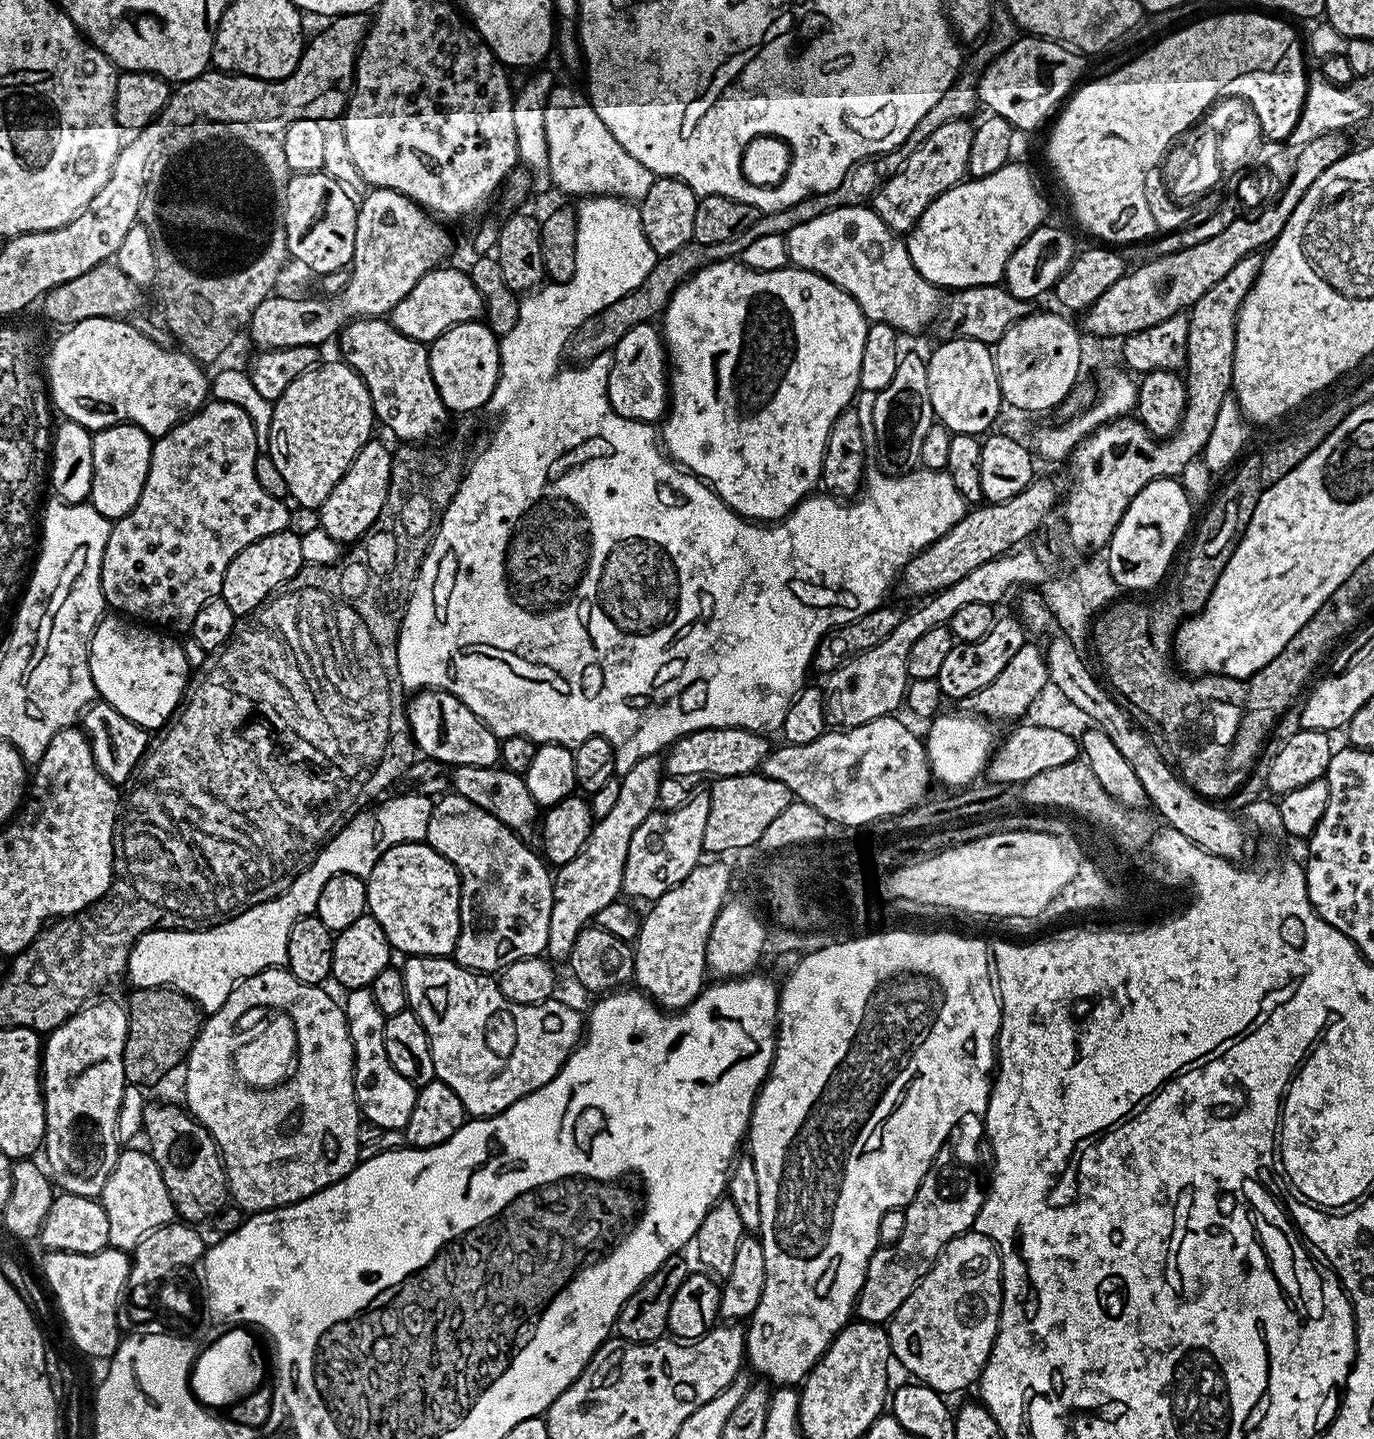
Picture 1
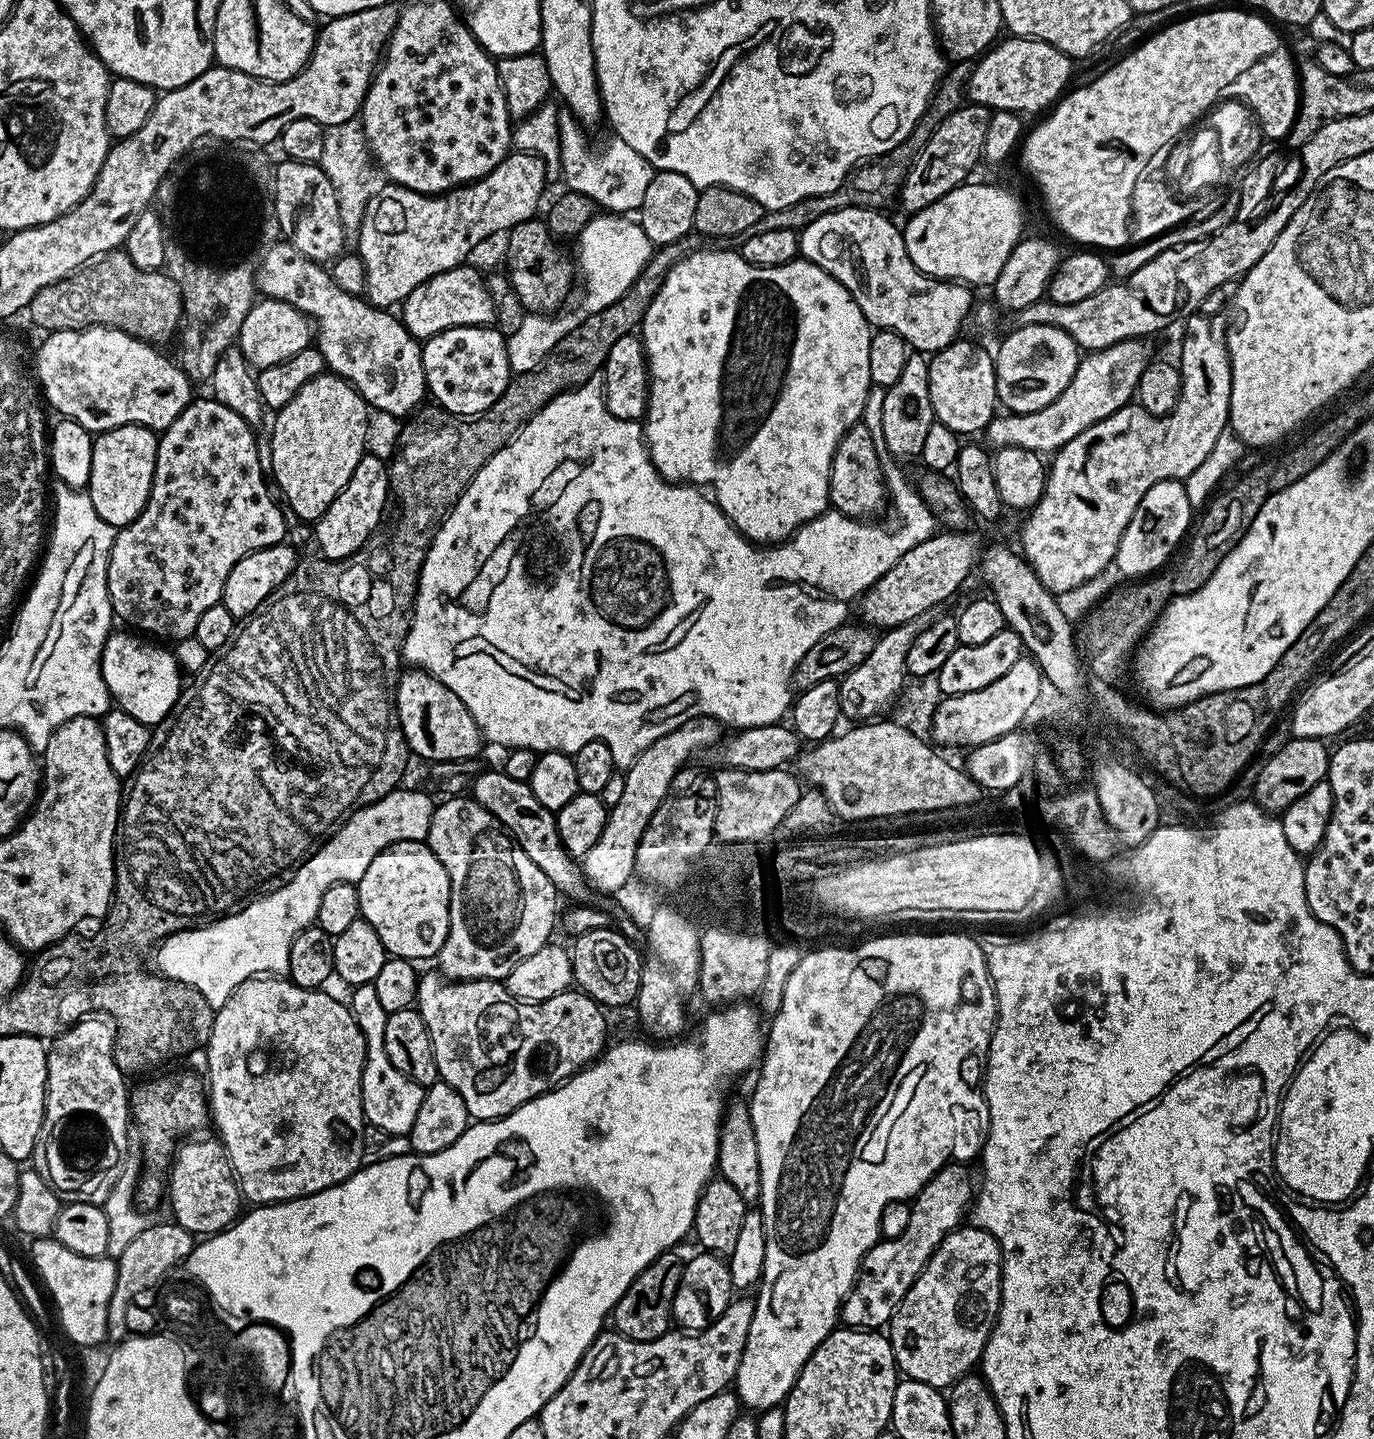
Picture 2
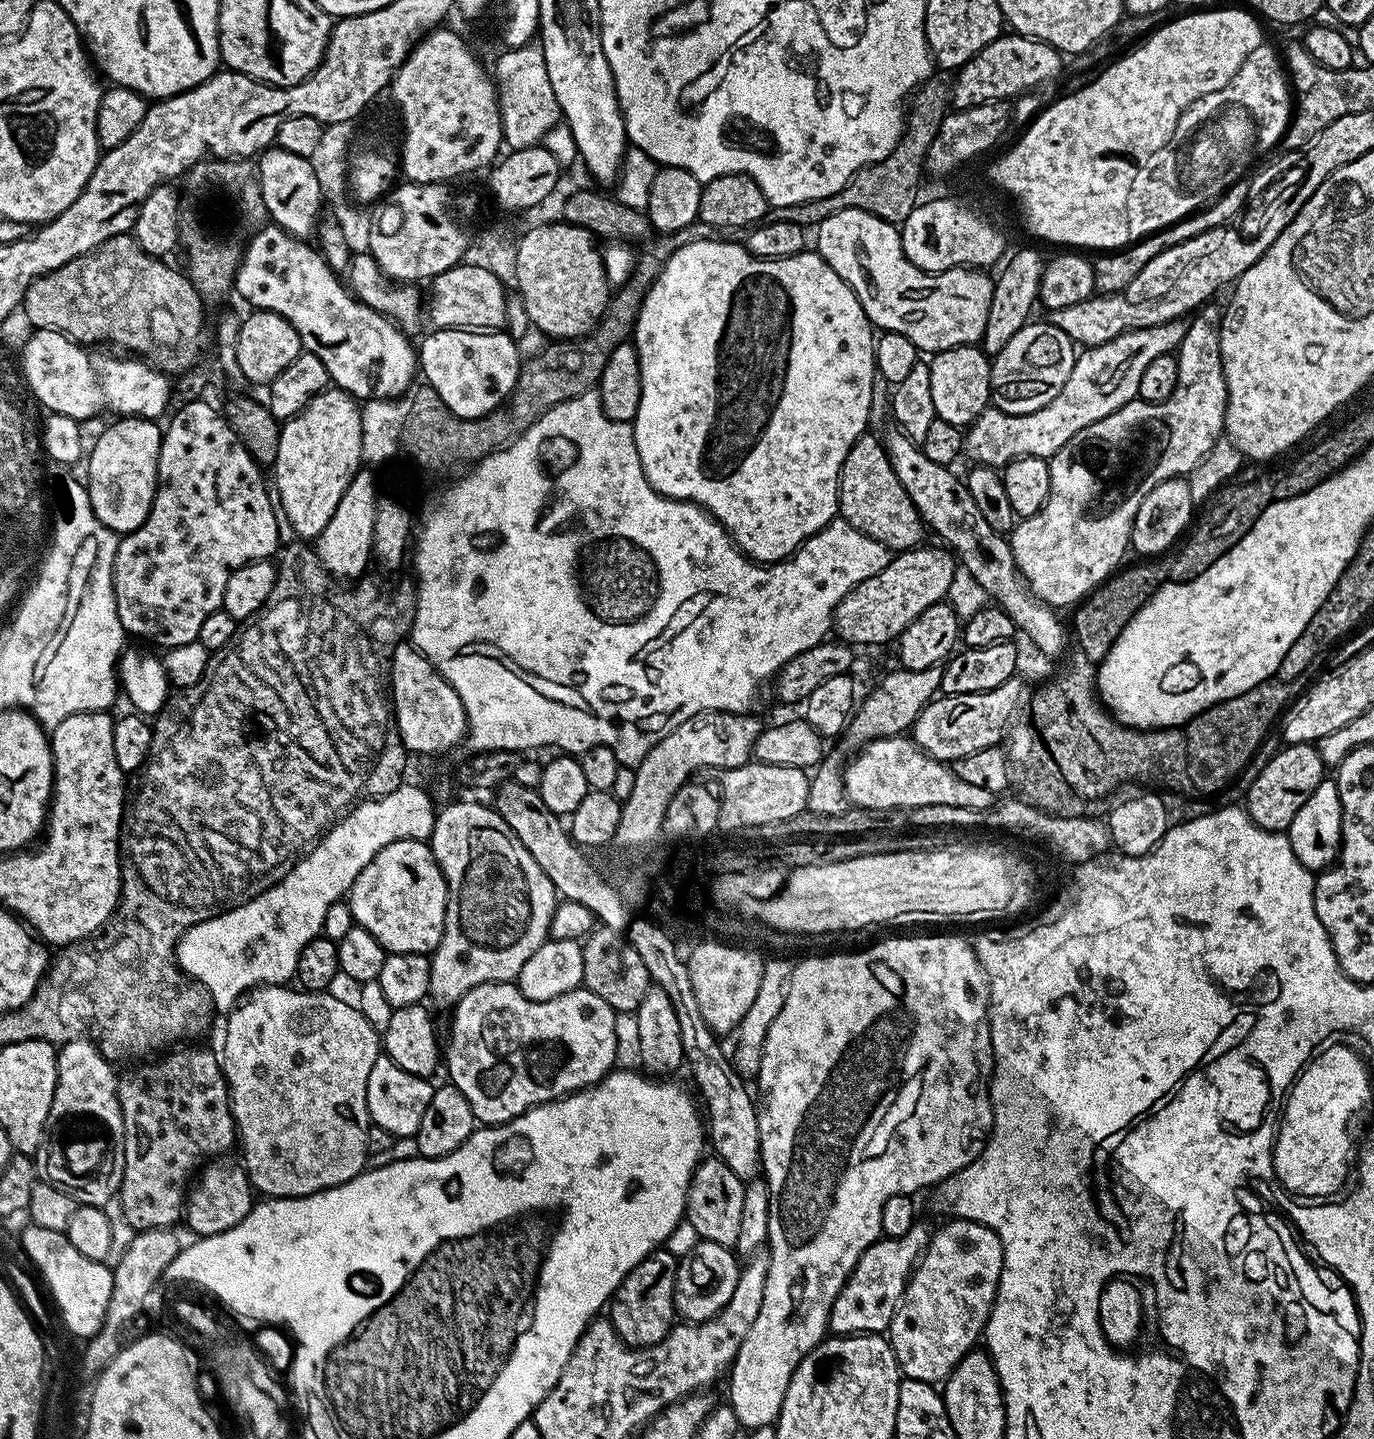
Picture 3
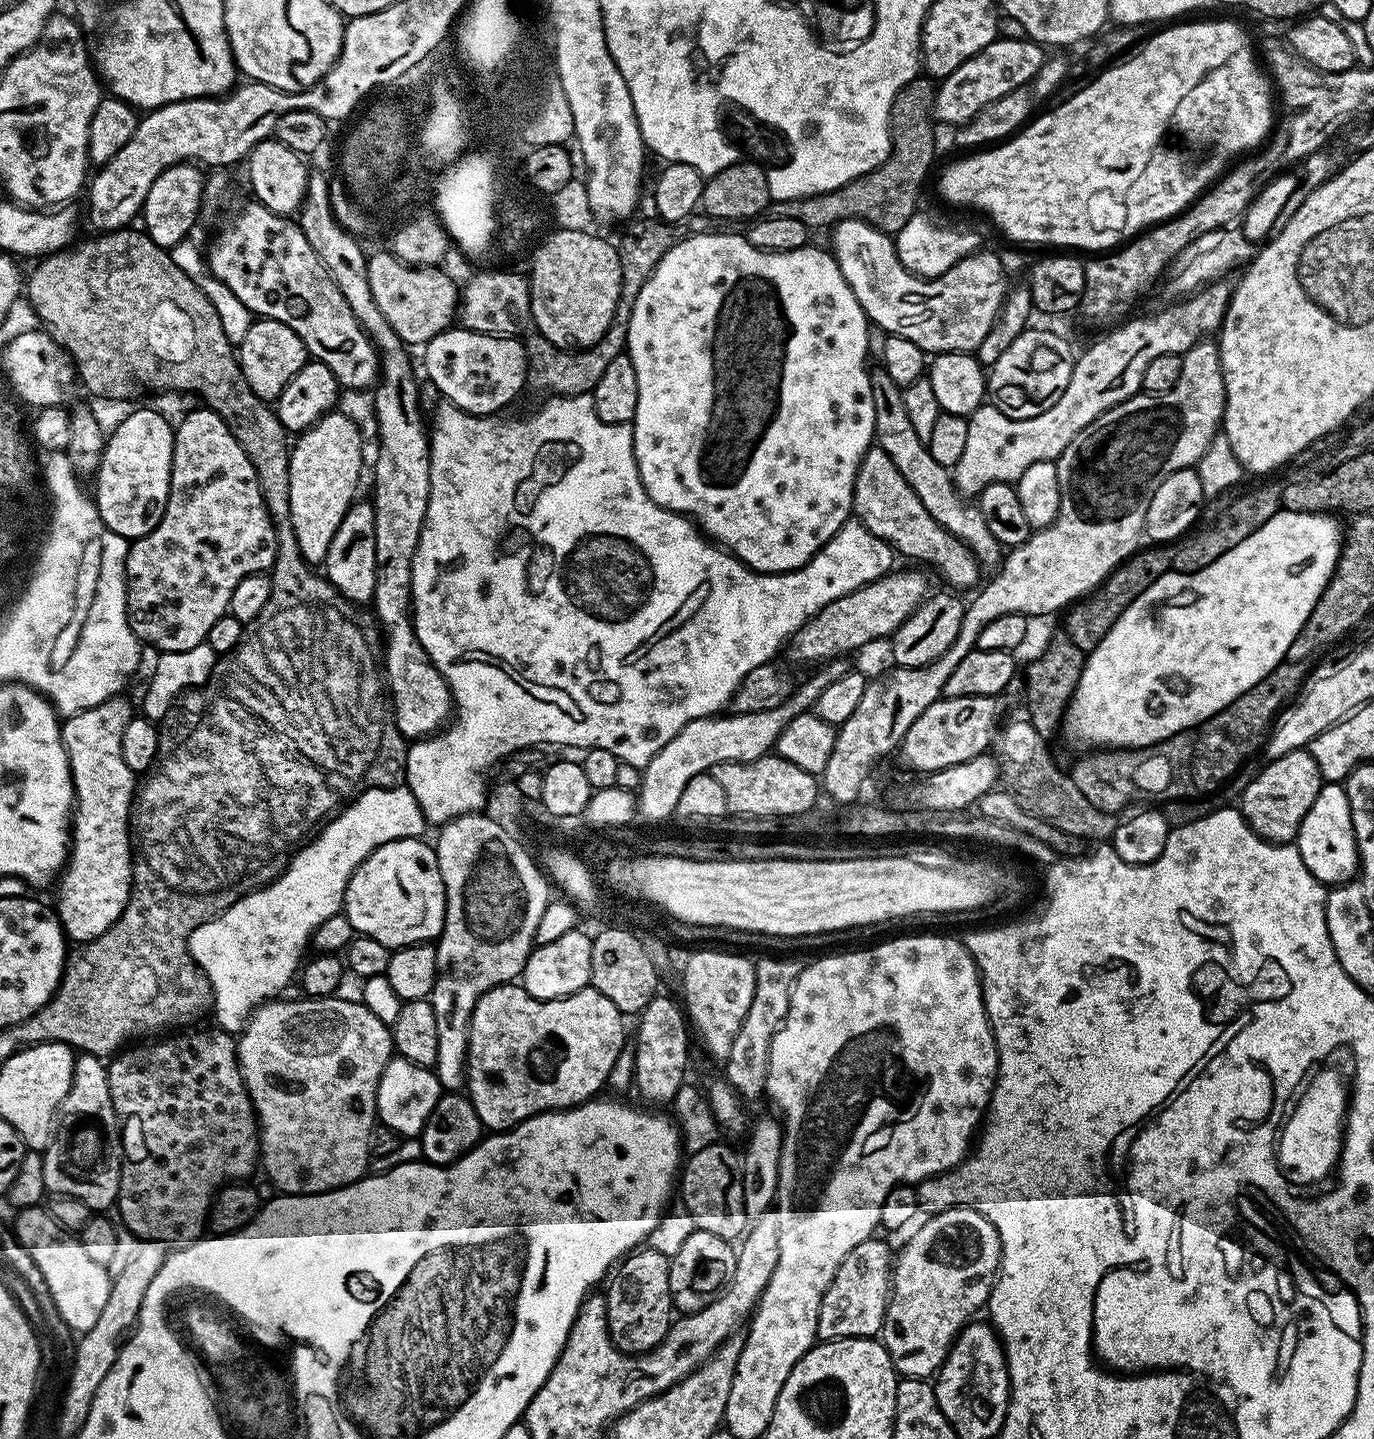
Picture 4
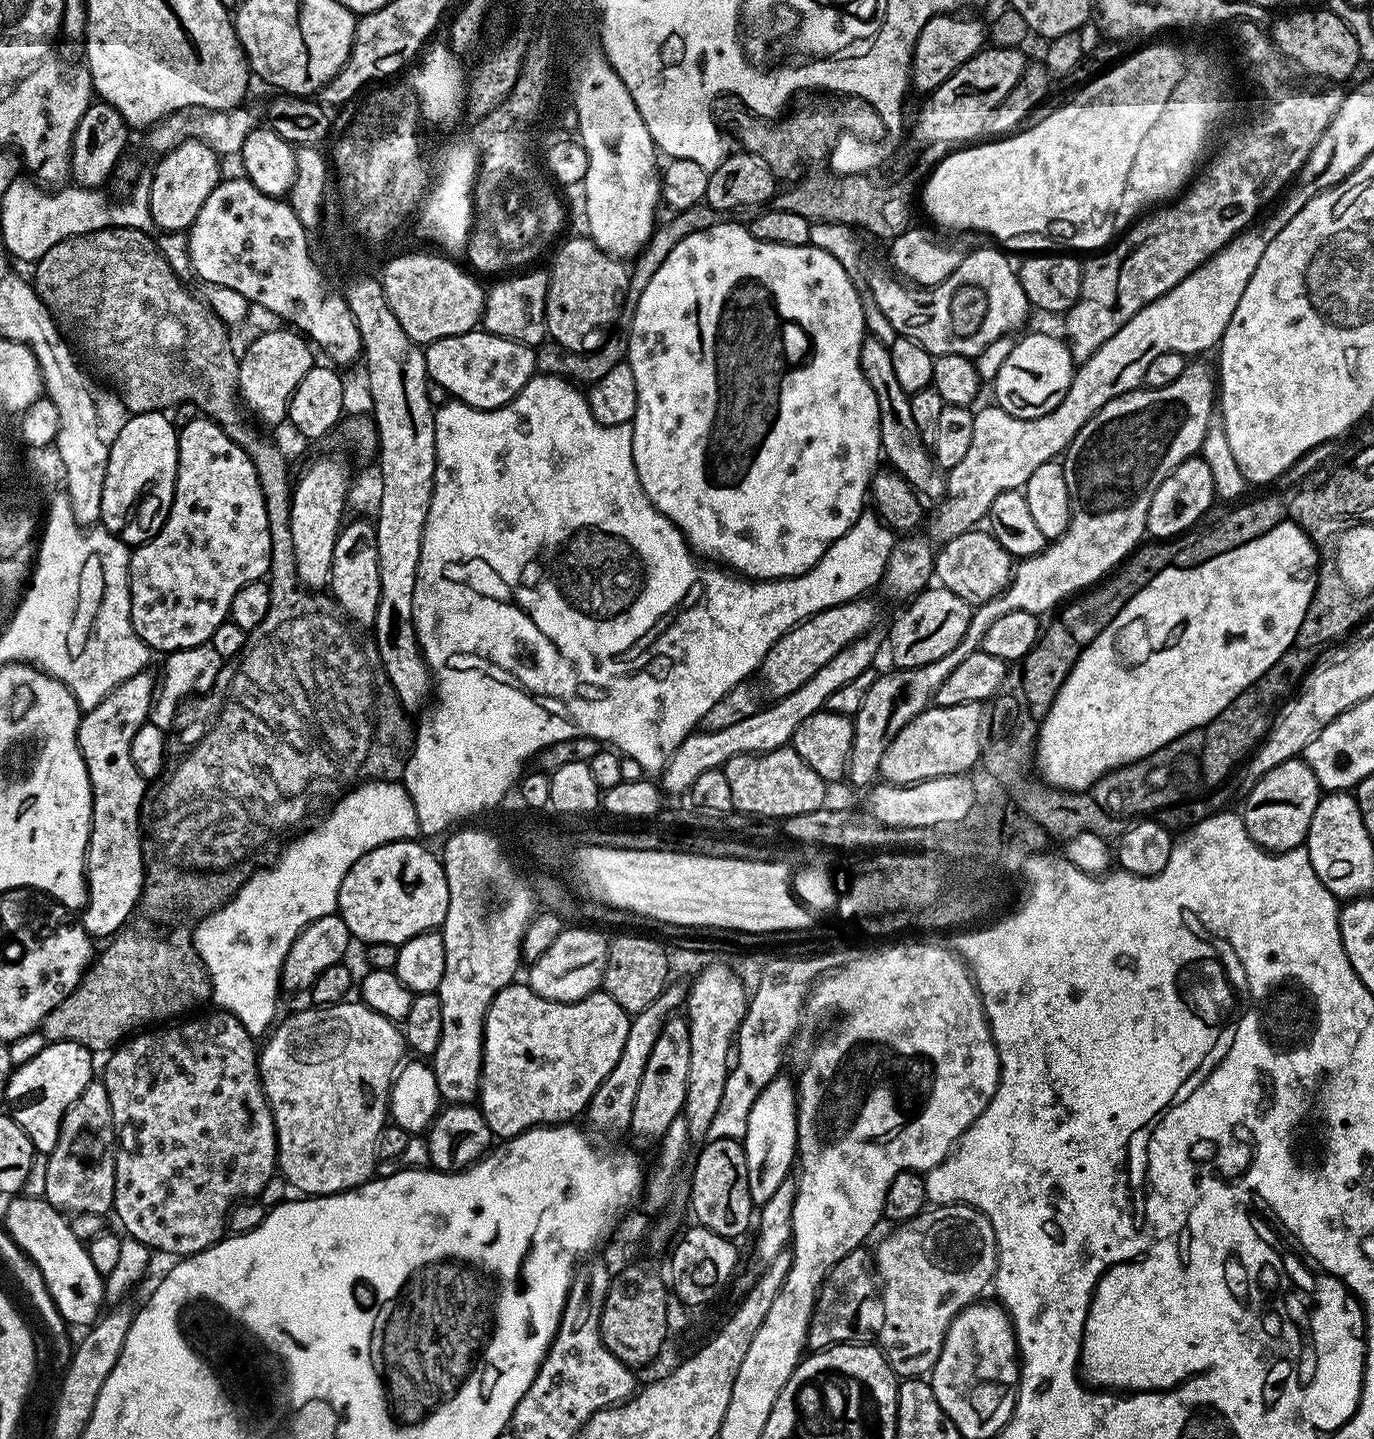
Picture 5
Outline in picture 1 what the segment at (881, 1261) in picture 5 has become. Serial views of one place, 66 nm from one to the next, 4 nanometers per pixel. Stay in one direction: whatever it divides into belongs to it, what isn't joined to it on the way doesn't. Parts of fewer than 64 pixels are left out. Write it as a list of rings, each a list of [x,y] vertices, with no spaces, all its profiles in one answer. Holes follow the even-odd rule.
[[[975,1230],[955,1236],[938,1254],[934,1266],[920,1279],[920,1285],[898,1306],[888,1321],[886,1331],[891,1355],[909,1372],[909,1377],[928,1385],[941,1394],[960,1392],[977,1383],[990,1358],[994,1338],[1000,1321],[1000,1297],[1002,1277],[1000,1275],[1000,1251],[992,1239]]]

